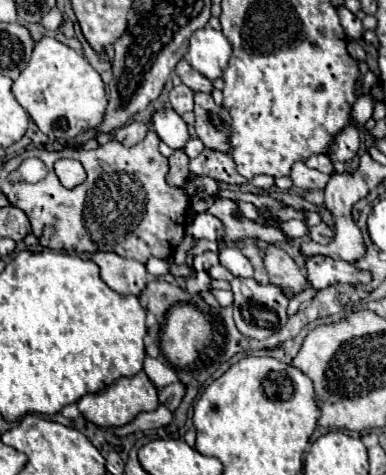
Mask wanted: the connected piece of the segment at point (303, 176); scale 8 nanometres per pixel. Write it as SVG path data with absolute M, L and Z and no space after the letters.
M296 162L296 164L292 166L290 178L292 178L294 186L298 186L298 188L306 188L306 190L308 190L308 188L324 190L324 188L326 188L326 182L328 182L328 176L326 176L326 174L308 168L304 162Z

